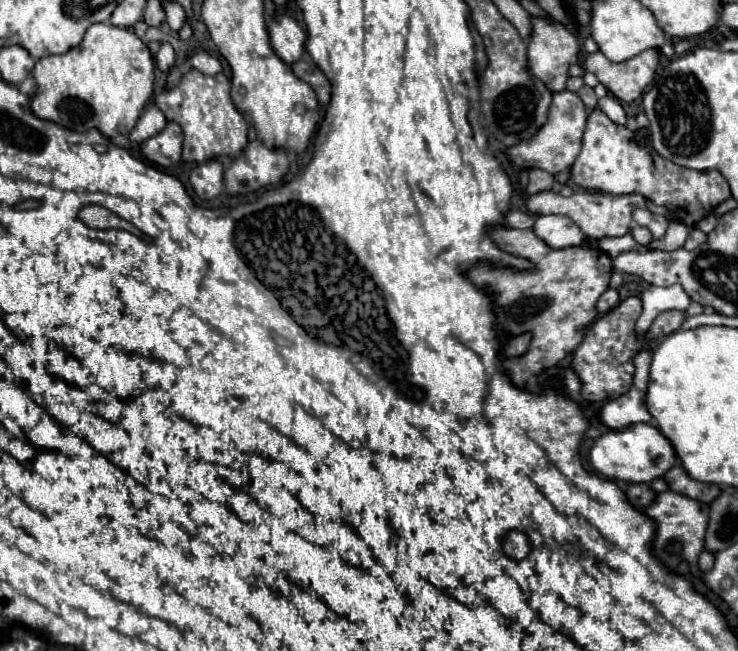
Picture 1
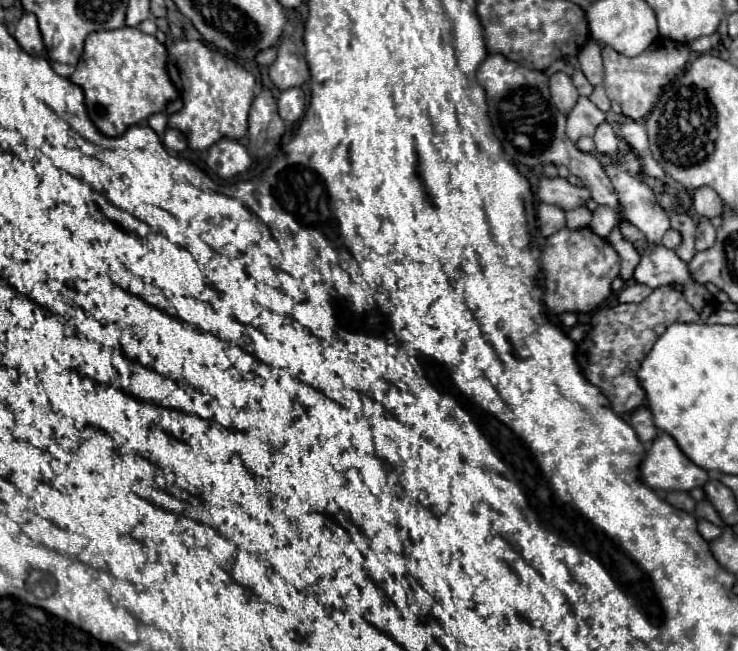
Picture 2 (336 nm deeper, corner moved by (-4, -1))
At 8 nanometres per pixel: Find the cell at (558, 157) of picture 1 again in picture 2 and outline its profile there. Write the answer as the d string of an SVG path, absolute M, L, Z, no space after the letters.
M581 96L575 108L567 116L567 136L571 142L577 142L581 136L593 136L595 128L605 120L601 112L589 98Z

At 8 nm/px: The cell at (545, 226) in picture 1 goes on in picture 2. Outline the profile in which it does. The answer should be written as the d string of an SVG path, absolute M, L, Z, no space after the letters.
M541 204L537 216L539 216L539 230L541 230L541 234L545 238L555 234L557 230L565 228L565 212L561 208L557 208L557 206Z

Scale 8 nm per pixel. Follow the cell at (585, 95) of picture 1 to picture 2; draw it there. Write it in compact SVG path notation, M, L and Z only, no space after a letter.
M595 86L593 92L591 92L591 96L589 96L589 100L591 100L599 110L603 110L603 112L609 110L609 98L607 98L603 86Z

